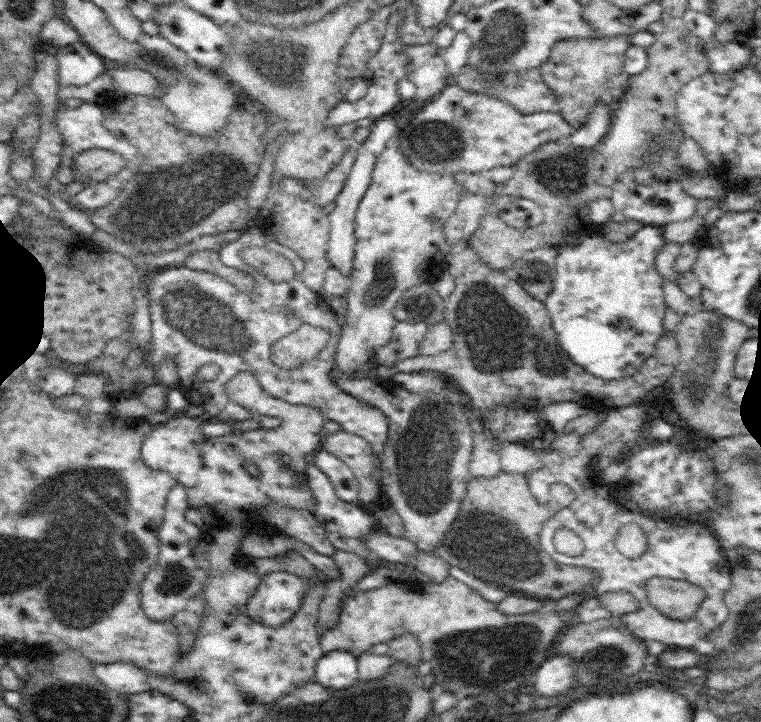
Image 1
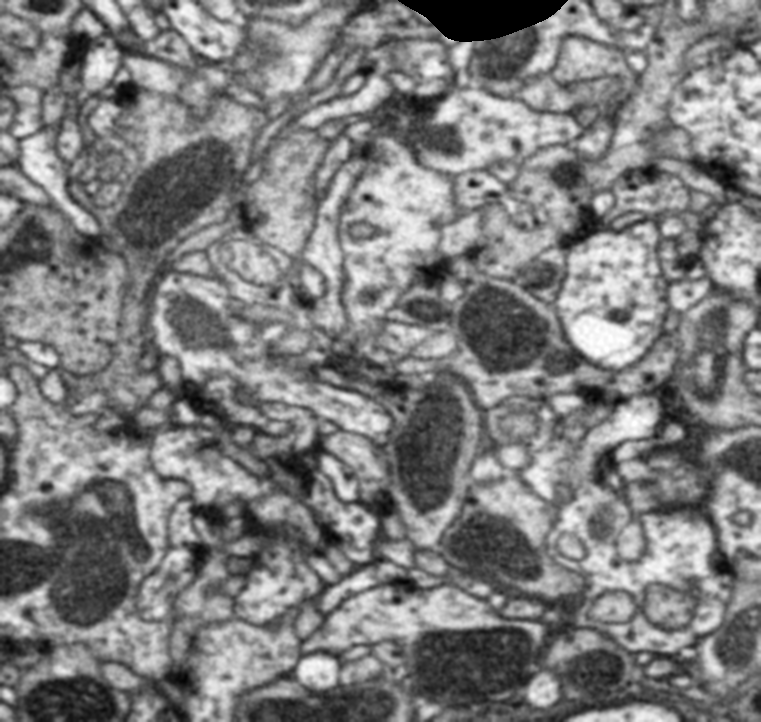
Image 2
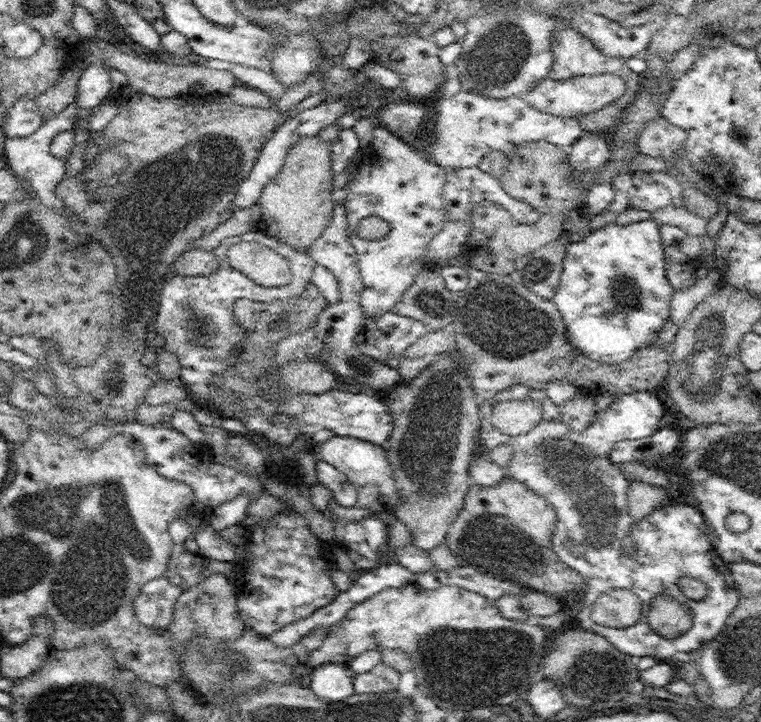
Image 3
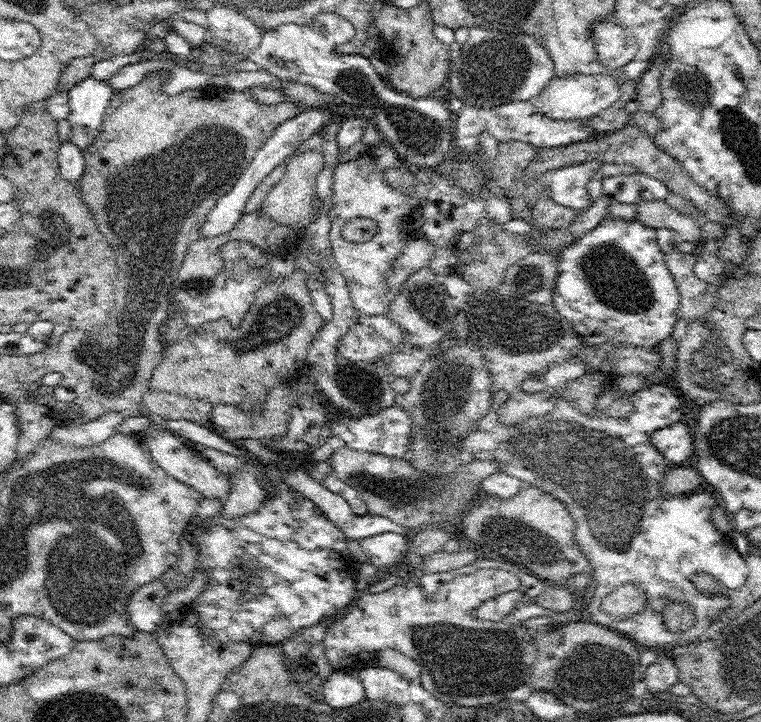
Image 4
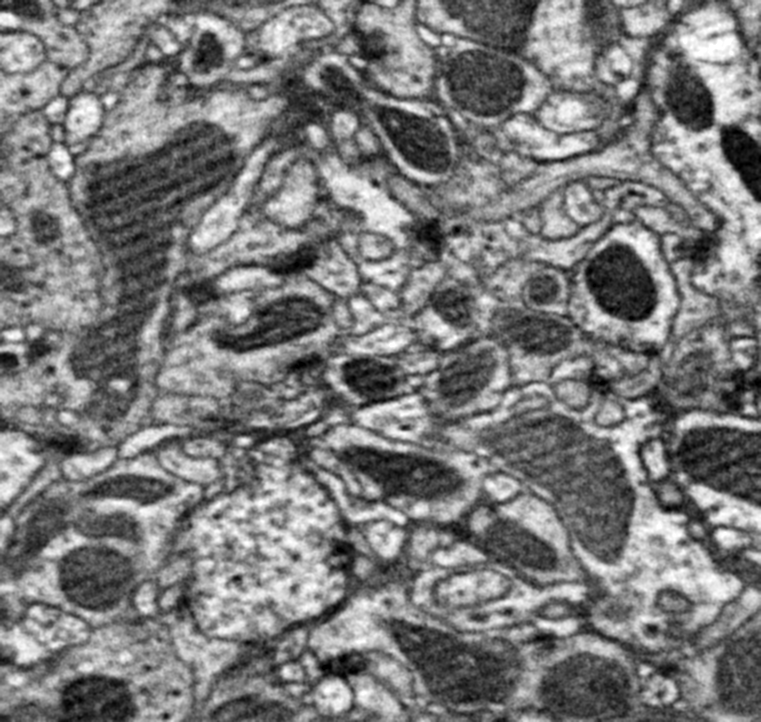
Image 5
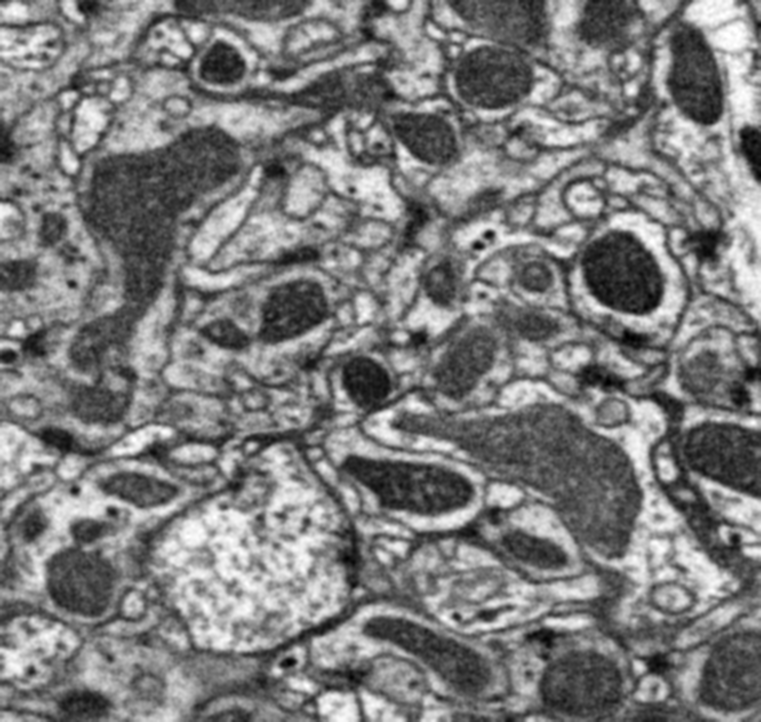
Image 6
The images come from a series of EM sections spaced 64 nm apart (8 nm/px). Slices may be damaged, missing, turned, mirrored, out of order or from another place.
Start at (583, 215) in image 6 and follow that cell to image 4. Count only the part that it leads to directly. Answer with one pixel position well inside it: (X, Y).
(568, 184)

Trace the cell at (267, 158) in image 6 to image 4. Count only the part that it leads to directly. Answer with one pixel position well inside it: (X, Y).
(358, 188)

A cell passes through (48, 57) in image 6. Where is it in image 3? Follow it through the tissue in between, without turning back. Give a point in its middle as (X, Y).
(20, 40)

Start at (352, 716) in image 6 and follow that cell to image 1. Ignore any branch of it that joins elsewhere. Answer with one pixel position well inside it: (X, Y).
(338, 669)

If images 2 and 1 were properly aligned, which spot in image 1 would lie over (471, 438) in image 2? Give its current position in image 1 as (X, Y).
(468, 441)

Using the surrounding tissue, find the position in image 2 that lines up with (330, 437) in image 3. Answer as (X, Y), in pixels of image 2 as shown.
(333, 431)

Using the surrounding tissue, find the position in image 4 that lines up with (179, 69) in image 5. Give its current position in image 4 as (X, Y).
(193, 69)

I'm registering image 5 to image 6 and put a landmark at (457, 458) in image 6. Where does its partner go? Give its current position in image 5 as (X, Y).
(463, 452)

